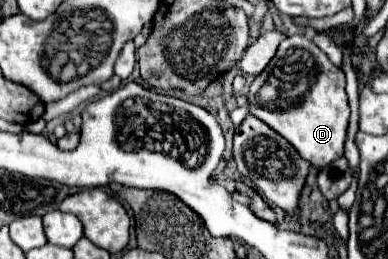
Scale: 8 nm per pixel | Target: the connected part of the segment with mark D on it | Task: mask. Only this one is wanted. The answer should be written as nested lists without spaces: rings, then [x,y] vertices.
[[[303,35],[287,37],[271,63],[255,77],[249,87],[249,111],[283,135],[299,155],[315,167],[325,167],[343,155],[351,113],[345,93],[345,75]]]

